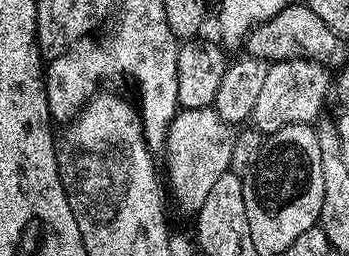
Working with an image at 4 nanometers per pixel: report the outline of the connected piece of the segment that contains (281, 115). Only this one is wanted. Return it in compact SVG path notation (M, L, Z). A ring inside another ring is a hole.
M296 56L286 58L284 62L270 63L265 85L261 87L257 104L249 117L254 129L260 130L264 136L270 136L289 124L314 123L314 118L322 112L327 102L327 93L330 95L333 90L332 75L327 75L323 66L326 65L322 61L310 56Z

